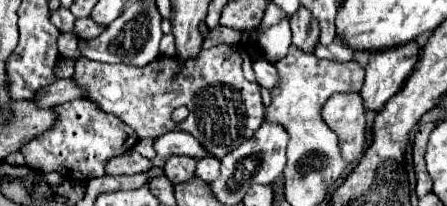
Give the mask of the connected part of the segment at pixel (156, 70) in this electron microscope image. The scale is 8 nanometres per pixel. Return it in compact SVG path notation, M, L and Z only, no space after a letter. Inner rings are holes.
M213 46L201 50L199 58L187 60L183 66L177 58L157 58L145 68L125 64L103 64L79 58L73 80L83 90L83 96L93 100L103 112L121 118L139 138L159 138L171 130L185 130L193 134L209 156L225 156L249 140L265 120L265 106L261 102L259 86L245 80L241 70L241 56L229 46ZM179 106L189 108L185 122L175 124L171 112Z

